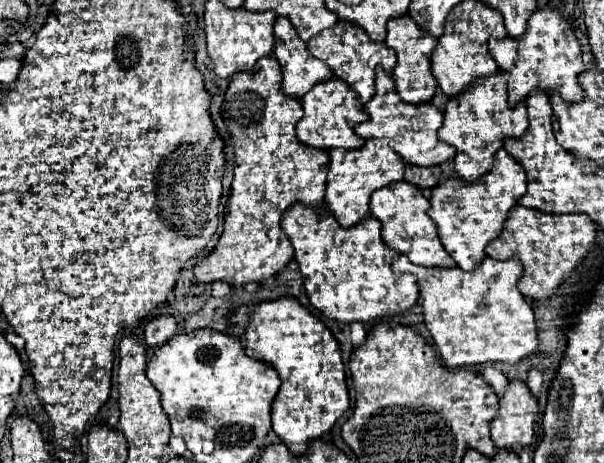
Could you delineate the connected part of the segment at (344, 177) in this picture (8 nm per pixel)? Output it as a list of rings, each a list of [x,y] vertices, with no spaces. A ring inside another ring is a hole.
[[[371,138],[359,150],[329,150],[329,174],[327,174],[327,194],[325,204],[335,214],[341,226],[355,226],[361,218],[369,214],[369,198],[375,190],[403,180],[403,158],[387,146],[387,142]]]

